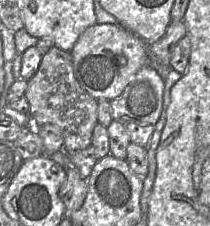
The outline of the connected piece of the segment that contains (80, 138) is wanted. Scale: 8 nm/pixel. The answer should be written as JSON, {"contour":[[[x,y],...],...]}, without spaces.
{"contour":[[[54,46],[44,54],[38,71],[28,81],[25,98],[29,103],[31,125],[35,128],[45,124],[58,126],[63,134],[64,151],[81,150],[91,145],[92,132],[98,123],[98,101],[79,83],[71,52]]]}

